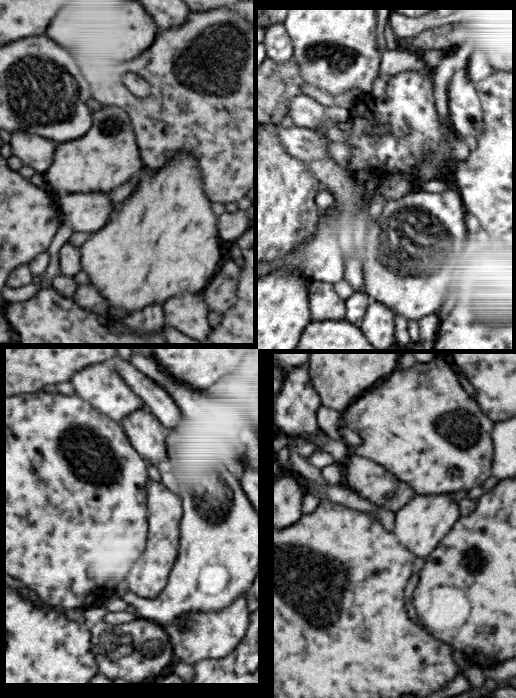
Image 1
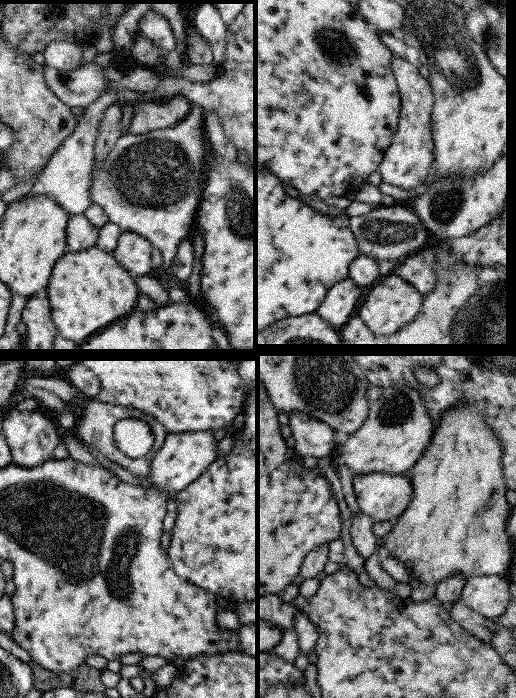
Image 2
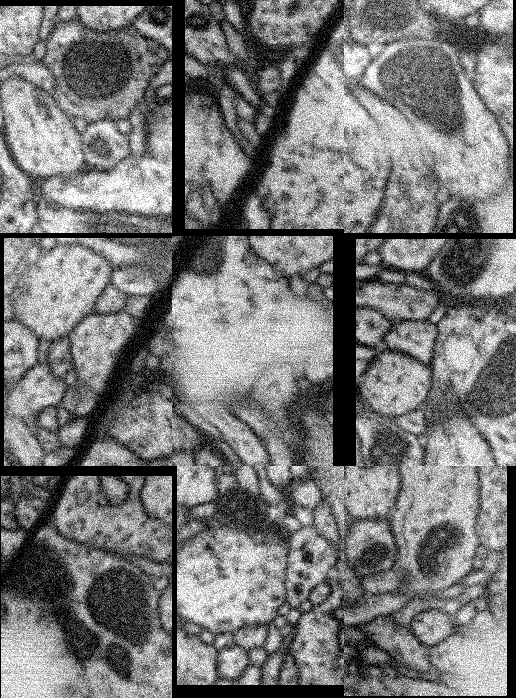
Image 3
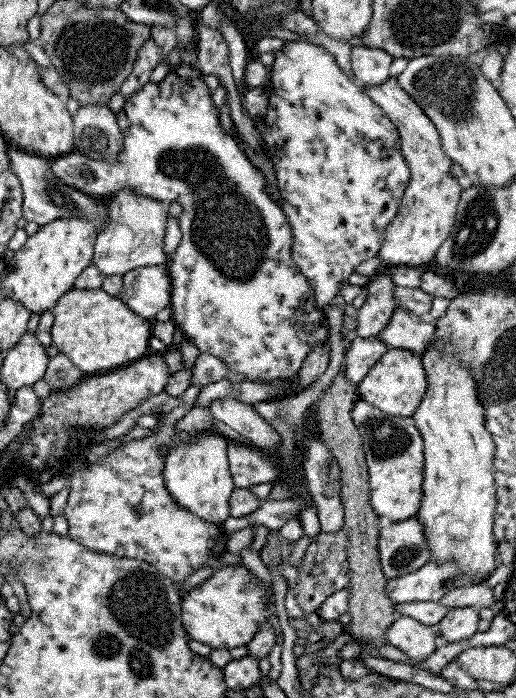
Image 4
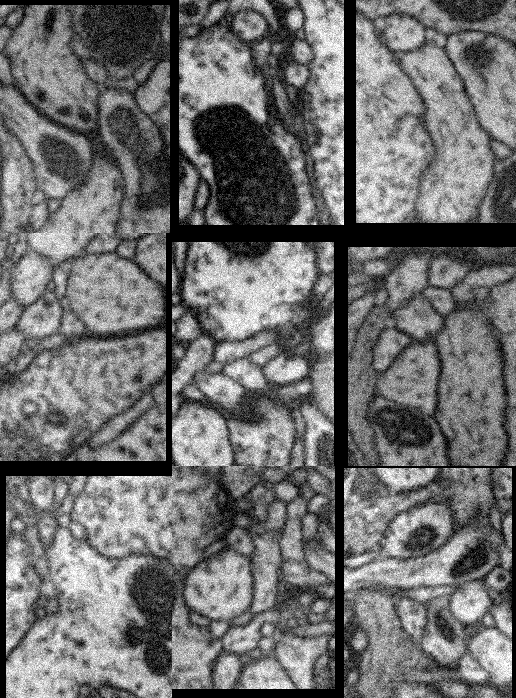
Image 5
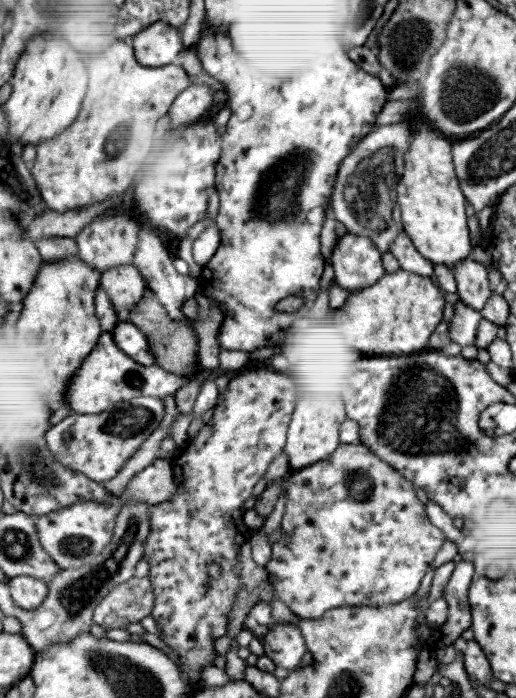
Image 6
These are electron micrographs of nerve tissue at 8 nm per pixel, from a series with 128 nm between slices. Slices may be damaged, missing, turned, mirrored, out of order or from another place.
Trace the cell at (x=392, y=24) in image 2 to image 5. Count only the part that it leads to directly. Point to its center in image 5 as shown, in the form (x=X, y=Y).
(x=400, y=33)

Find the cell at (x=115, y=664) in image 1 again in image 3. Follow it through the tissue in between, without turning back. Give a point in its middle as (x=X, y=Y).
(x=402, y=302)

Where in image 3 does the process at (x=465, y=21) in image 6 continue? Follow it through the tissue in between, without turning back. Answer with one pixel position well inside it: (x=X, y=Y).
(x=42, y=139)

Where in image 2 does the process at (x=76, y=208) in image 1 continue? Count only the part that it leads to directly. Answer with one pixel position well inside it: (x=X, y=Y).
(x=382, y=497)

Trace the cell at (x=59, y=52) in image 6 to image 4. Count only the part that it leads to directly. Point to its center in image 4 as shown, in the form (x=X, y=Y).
(x=476, y=131)

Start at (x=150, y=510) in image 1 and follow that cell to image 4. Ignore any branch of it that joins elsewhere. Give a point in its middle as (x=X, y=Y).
(x=423, y=222)

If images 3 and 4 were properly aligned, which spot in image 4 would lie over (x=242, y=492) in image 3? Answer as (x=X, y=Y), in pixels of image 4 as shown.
(x=250, y=512)

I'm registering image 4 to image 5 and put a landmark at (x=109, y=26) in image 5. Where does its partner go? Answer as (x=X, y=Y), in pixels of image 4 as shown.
(x=87, y=47)

